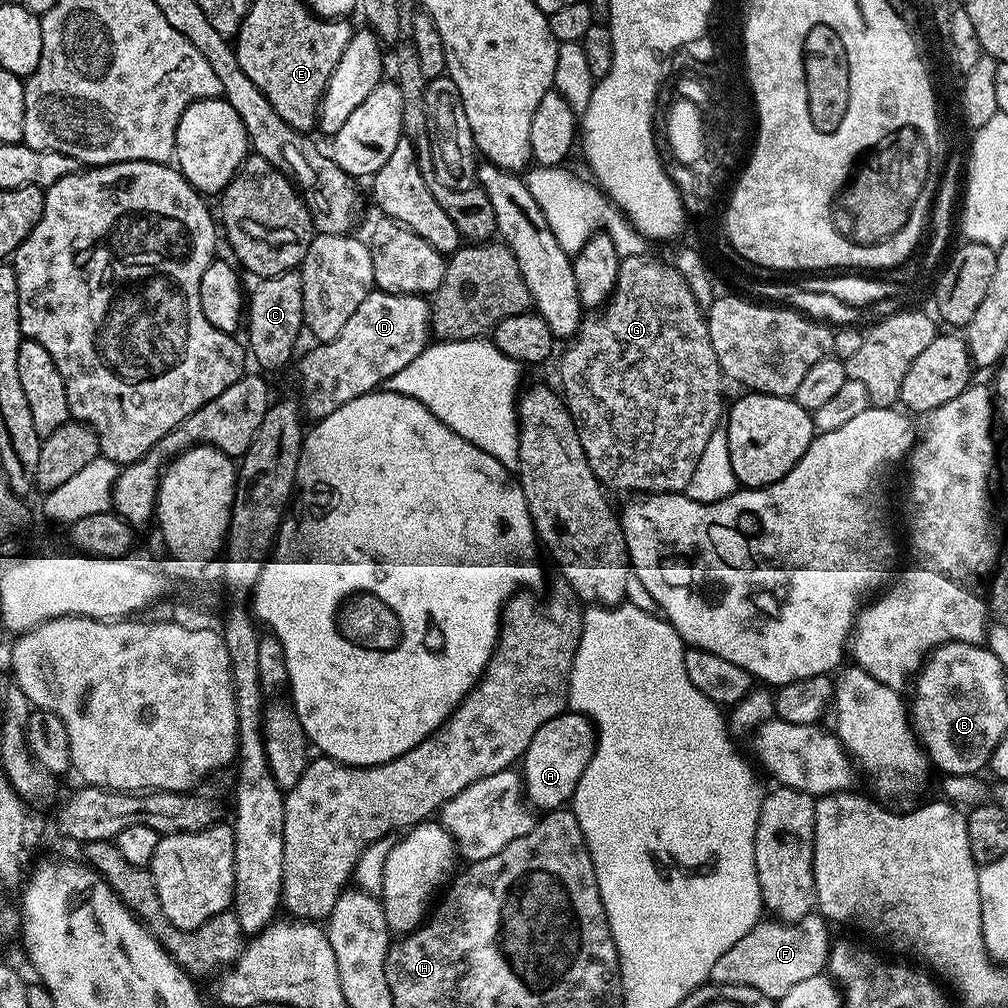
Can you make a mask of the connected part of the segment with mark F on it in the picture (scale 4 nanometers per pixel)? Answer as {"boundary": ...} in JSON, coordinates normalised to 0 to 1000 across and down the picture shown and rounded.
{"boundary":[[[803,907],[785,915],[755,912],[735,933],[728,935],[712,954],[708,954],[705,971],[712,976],[744,978],[772,994],[780,982],[792,978],[792,974],[800,974],[800,970],[814,967],[822,959],[821,921],[822,914],[813,907]]]}

